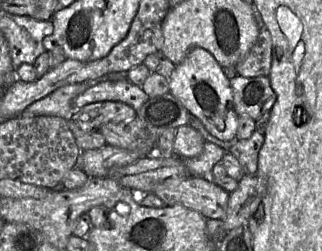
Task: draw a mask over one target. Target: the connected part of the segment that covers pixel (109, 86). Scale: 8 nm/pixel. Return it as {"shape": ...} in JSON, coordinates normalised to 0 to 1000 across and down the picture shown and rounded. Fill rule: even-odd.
{"shape":[[[385,303],[307,319],[292,343],[248,375],[227,418],[230,434],[242,434],[283,410],[366,402],[429,442],[463,390],[438,347],[404,331]]]}

